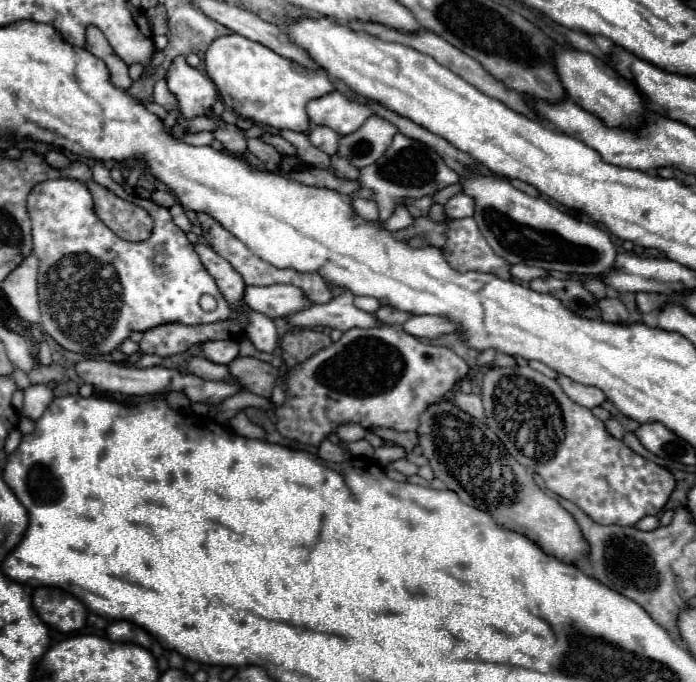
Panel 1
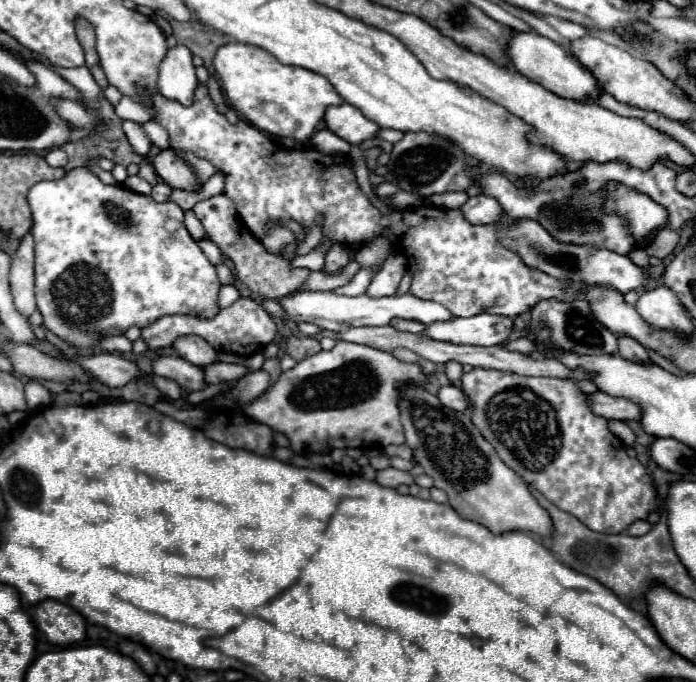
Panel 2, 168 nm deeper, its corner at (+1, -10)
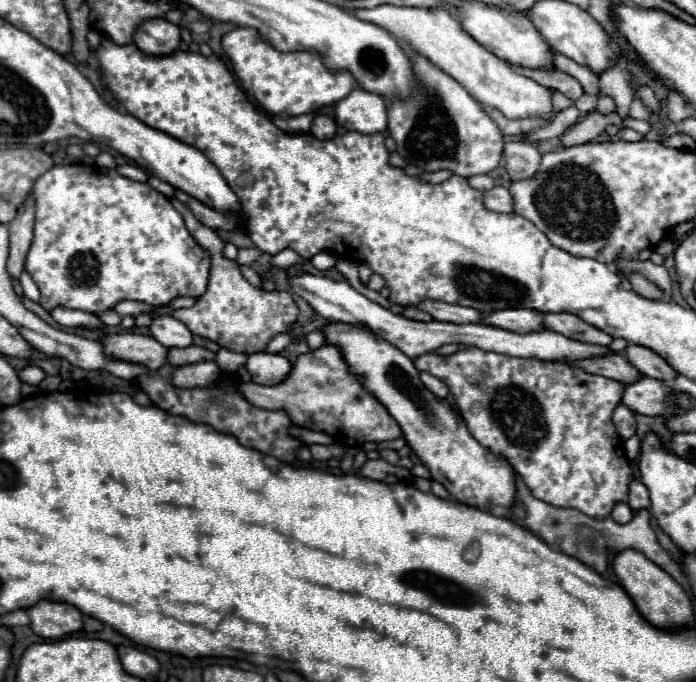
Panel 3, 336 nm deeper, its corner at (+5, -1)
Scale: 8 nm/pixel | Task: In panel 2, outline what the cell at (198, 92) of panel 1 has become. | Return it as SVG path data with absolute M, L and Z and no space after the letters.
M175 45L167 49L163 61L159 63L159 93L167 99L191 105L197 83L199 81L195 75L195 67L191 63L191 51L185 45Z

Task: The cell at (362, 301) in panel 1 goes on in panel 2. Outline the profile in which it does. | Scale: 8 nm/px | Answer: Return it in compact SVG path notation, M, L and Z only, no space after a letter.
M303 291L303 293L295 293L291 297L283 297L279 299L279 303L283 305L283 309L287 311L291 321L309 321L315 323L321 329L327 331L345 331L349 327L363 327L363 325L389 325L389 321L393 317L399 319L413 319L413 321L421 321L425 325L435 323L435 321L449 321L453 319L451 311L445 309L443 305L435 303L435 301L425 301L419 299L411 293L407 295L391 295L391 297L381 297L381 299L373 299L369 295L357 295L357 297L347 297L347 295L337 295L333 291Z

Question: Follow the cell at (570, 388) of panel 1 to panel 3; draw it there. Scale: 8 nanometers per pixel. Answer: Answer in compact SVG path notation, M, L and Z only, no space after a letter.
M645 376L639 382L625 386L621 404L637 414L665 416L669 414L669 408L665 406L665 394L669 394L669 388L661 380Z

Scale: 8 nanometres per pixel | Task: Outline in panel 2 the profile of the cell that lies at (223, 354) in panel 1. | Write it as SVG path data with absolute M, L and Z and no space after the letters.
M197 335L177 337L173 341L173 349L177 351L179 357L183 357L185 361L189 361L197 367L205 367L205 365L217 361L217 351Z

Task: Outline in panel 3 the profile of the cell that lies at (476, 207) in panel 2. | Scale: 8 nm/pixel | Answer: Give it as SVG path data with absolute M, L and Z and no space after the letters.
M495 186L491 190L485 190L483 192L483 204L487 210L493 210L493 212L511 212L513 210L511 194L503 186Z

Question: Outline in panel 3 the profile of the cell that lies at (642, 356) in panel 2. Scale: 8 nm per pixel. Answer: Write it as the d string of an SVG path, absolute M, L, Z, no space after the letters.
M629 344L625 348L625 358L629 360L631 366L635 366L641 374L649 376L649 378L655 378L655 380L663 380L663 382L669 382L675 378L675 370L659 356L655 354L653 350L645 348L645 346L639 346L639 344Z

